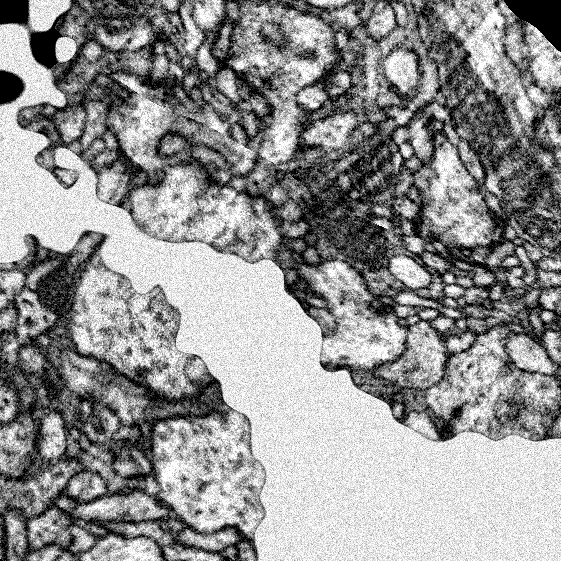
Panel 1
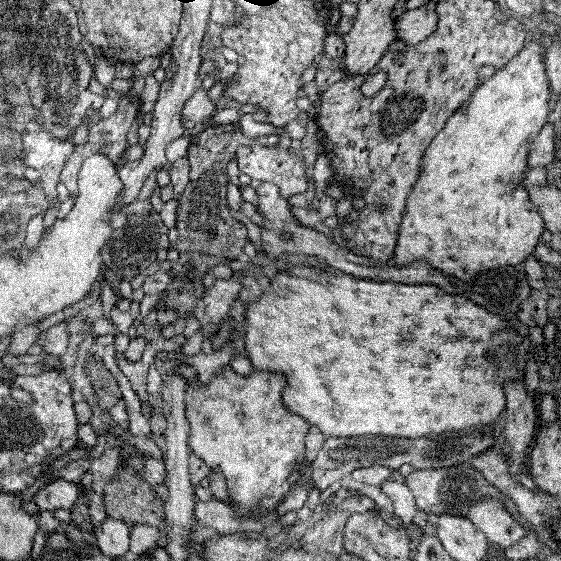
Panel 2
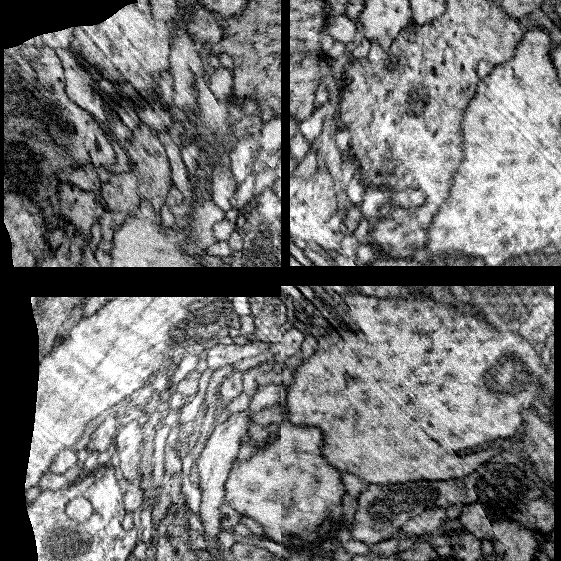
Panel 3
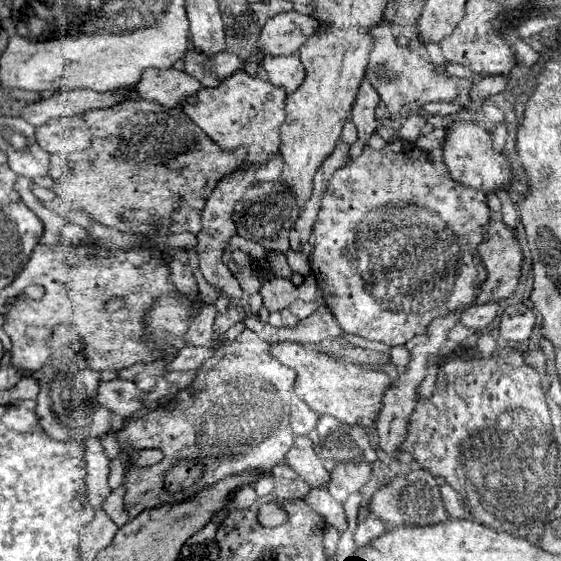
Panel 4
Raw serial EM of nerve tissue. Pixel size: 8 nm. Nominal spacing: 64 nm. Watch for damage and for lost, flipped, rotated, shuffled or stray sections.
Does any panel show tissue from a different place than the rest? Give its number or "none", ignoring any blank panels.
4

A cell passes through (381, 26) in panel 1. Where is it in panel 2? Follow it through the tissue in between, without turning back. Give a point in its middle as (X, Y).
(54, 342)

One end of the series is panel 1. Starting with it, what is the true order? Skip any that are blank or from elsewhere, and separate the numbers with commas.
1, 2, 3

